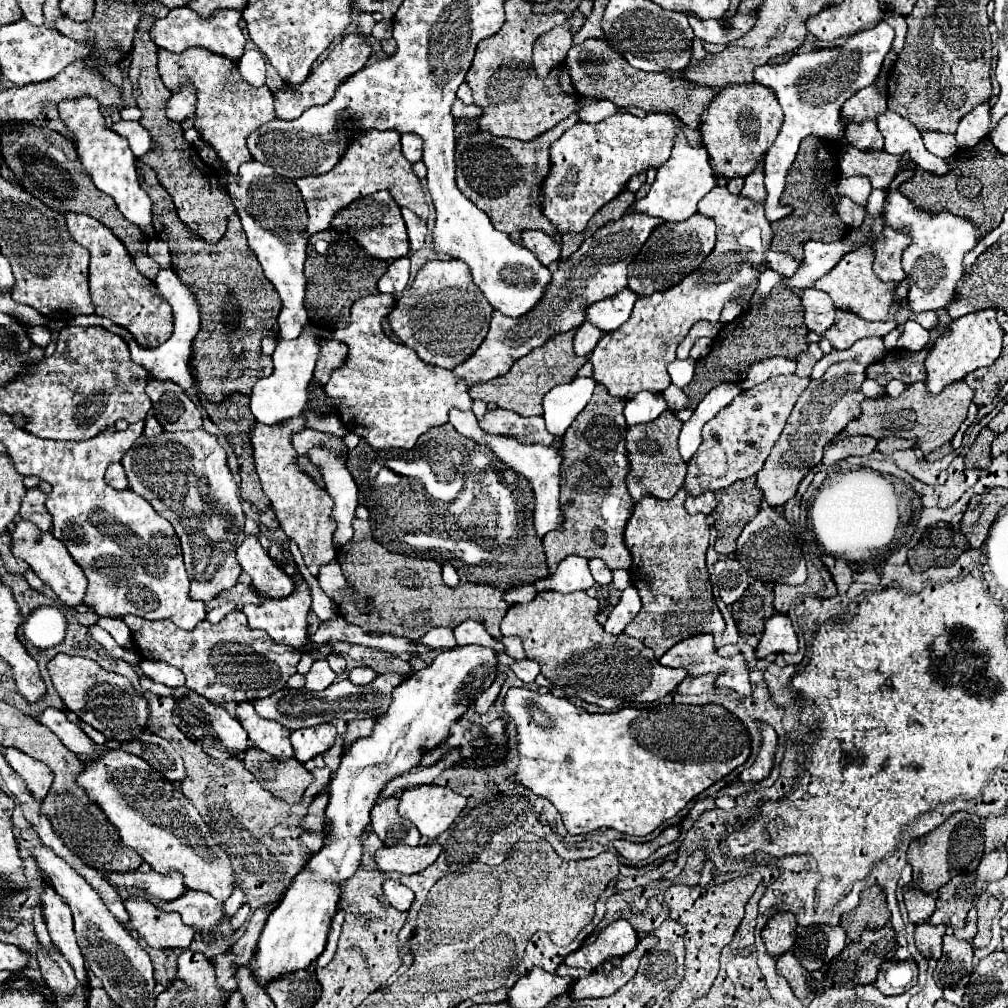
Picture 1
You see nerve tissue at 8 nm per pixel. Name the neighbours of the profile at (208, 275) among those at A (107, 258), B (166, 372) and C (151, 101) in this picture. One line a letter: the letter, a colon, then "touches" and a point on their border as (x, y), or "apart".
A: apart
B: touches (199, 320)
C: touches (176, 209)

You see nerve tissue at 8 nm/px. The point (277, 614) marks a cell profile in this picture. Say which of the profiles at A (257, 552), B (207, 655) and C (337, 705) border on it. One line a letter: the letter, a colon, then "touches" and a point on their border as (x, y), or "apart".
A: touches (286, 596)
B: touches (268, 634)
C: apart

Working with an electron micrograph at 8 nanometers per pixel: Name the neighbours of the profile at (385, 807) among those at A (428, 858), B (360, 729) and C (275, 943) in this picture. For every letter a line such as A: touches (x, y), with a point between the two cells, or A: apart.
A: touches (401, 844)
B: apart
C: touches (370, 811)

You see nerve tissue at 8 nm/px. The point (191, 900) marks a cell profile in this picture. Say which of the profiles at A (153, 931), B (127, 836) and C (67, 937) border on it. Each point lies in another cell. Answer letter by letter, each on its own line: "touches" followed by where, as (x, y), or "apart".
A: touches (175, 912)
B: touches (206, 893)
C: apart

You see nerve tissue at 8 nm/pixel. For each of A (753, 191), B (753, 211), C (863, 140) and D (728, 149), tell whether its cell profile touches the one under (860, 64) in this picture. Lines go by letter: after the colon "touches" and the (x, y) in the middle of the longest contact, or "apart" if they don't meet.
A: touches (764, 184)
B: touches (765, 214)
C: touches (845, 131)
D: touches (779, 126)

